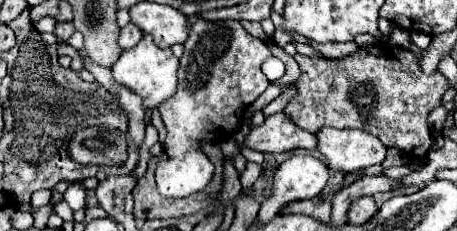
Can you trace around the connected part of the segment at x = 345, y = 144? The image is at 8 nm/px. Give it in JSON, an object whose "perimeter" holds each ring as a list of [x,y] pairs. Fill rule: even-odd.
{"perimeter":[[[321,128],[317,132],[317,150],[333,172],[355,172],[385,160],[385,146],[363,130]]]}

